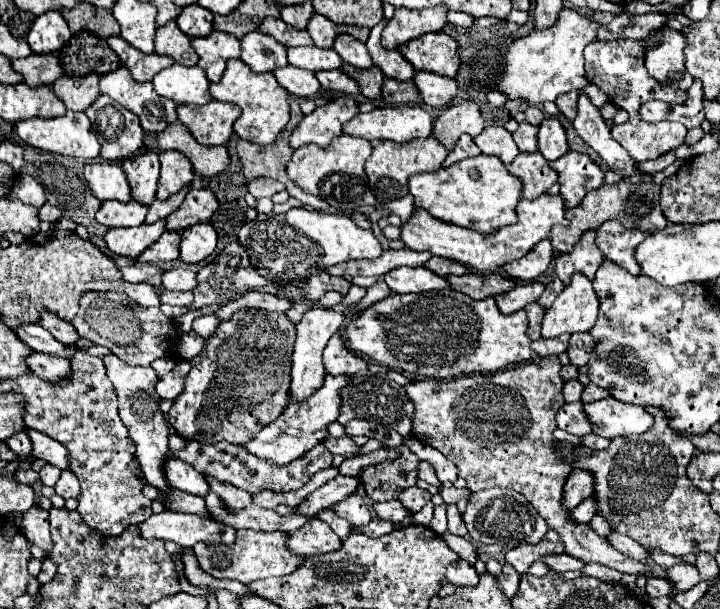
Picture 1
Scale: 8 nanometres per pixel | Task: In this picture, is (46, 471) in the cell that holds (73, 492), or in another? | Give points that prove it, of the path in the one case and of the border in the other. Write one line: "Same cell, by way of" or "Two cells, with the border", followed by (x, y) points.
Two cells, with the border (54, 487), (54, 485), (57, 483), (57, 480), (59, 480), (62, 471)

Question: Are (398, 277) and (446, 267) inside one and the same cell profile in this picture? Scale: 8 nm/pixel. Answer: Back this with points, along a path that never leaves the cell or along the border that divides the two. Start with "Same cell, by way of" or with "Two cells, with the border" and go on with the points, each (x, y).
Two cells, with the border (425, 265), (427, 268), (429, 268), (429, 270), (435, 272), (435, 274), (446, 277)

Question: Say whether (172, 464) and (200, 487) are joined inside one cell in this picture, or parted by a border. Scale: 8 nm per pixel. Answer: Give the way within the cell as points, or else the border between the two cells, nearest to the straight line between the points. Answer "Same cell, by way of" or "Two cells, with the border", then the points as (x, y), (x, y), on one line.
Same cell, by way of (184, 477)

